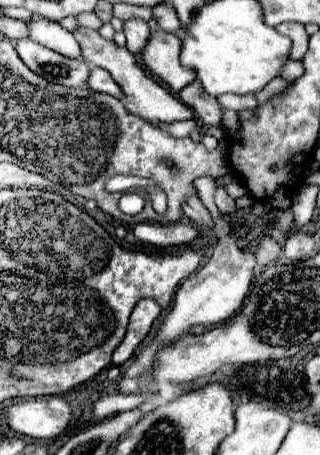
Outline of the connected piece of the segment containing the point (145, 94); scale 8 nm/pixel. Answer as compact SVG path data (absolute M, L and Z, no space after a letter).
M77 27L73 31L73 35L75 35L75 39L79 41L79 45L83 49L83 61L109 71L111 77L115 79L115 83L123 89L123 93L125 93L125 107L131 113L135 113L137 117L147 119L151 123L173 123L173 121L185 121L185 119L193 117L193 111L185 103L181 103L179 99L175 99L163 85L159 85L139 65L139 59L133 53L129 53L125 47L115 45L115 41L103 39L97 31L87 29L87 27Z

